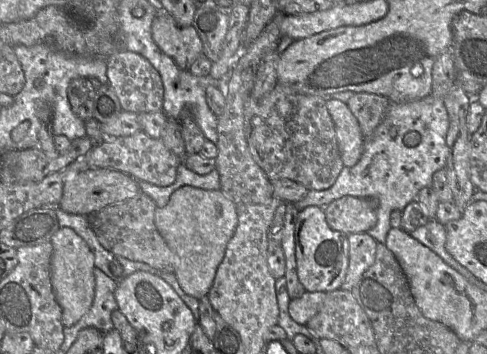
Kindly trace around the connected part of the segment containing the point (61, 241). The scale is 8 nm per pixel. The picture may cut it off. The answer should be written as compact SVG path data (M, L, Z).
M60 227L50 242L53 249L50 264L52 289L62 310L62 324L64 327L71 327L90 310L93 303L94 254L86 242L69 227Z

